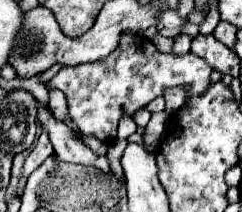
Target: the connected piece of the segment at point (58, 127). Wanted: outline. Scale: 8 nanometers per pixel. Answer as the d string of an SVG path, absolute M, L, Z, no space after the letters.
M37 101L37 121L43 131L49 133L49 141L53 143L53 149L61 161L69 163L79 163L79 165L91 165L101 171L109 171L109 161L107 157L95 155L85 143L81 143L73 131L63 123L53 117L53 111L49 105L41 105Z

